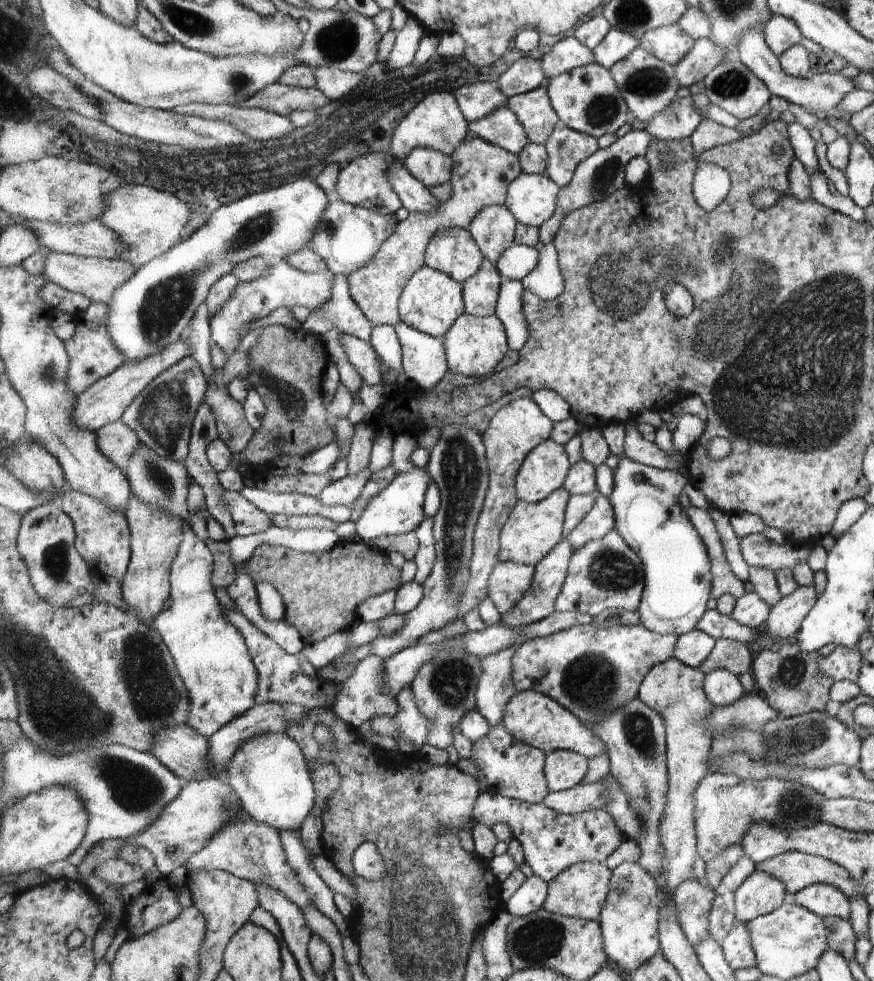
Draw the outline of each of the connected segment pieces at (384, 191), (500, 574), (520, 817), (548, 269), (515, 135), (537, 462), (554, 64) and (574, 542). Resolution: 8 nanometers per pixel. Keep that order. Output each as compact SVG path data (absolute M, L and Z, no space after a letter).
M390 150L386 153L368 153L343 167L336 183L340 200L375 211L379 215L397 214L404 205L387 179L388 166L394 161L393 156Z
M498 562L488 586L488 597L501 616L514 609L514 607L526 596L526 593L533 585L535 574L536 568L530 565L519 565L515 562Z
M491 790L480 794L473 817L475 822L489 827L495 826L497 822L507 824L514 839L523 844L526 863L536 876L549 884L575 864L588 861L605 865L627 840L619 831L611 814L604 809L569 815L558 814L543 803L525 803L518 799L503 797Z
M555 244L545 245L540 250L539 265L523 281L526 290L545 301L560 298L565 292L565 282L558 262Z
M506 106L498 107L491 115L477 121L468 121L468 130L497 147L515 155L531 143L517 116Z
M552 439L543 442L527 456L526 462L518 473L515 489L519 500L527 503L539 503L551 497L551 494L564 487L571 466L572 463L567 457L566 446L554 442Z
M571 35L559 40L553 46L553 49L542 58L541 67L548 83L560 75L592 63L594 63L593 52Z
M595 495L594 508L585 516L585 519L564 538L569 542L573 551L581 551L589 542L605 539L613 530L616 530L616 515L610 498Z

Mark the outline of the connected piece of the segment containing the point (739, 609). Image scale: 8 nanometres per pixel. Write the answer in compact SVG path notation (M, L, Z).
M744 592L738 597L733 609L733 613L729 614L733 620L742 626L749 626L757 629L765 623L768 618L770 608L755 592Z

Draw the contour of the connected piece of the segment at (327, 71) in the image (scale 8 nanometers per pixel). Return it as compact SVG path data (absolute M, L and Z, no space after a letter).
M308 67L312 68L314 73L316 88L320 89L328 98L333 98L333 100L339 100L345 94L353 92L364 80L363 77L367 76L367 72L351 73L333 69L332 67Z

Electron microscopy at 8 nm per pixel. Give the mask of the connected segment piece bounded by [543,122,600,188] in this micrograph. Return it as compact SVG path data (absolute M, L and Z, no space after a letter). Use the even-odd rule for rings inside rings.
M562 122L543 146L548 153L546 176L560 188L570 185L579 164L600 150L597 138L568 128Z

